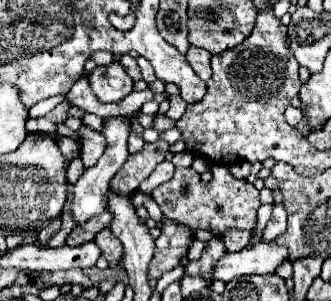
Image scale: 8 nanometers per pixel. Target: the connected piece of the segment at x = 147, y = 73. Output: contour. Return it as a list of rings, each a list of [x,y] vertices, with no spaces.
[[[138,57],[138,59],[136,59],[136,63],[138,63],[138,67],[140,67],[140,71],[142,71],[142,79],[144,79],[146,83],[156,81],[154,69],[152,69],[152,65],[150,65],[150,63],[148,63],[144,57]]]

